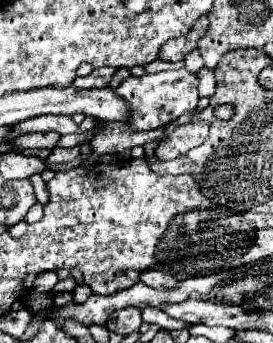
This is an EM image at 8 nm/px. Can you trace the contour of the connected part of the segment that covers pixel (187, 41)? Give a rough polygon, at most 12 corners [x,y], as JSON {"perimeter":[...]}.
{"perimeter":[[206,17],[182,39],[170,39],[158,53],[168,63],[182,61],[206,35]]}

